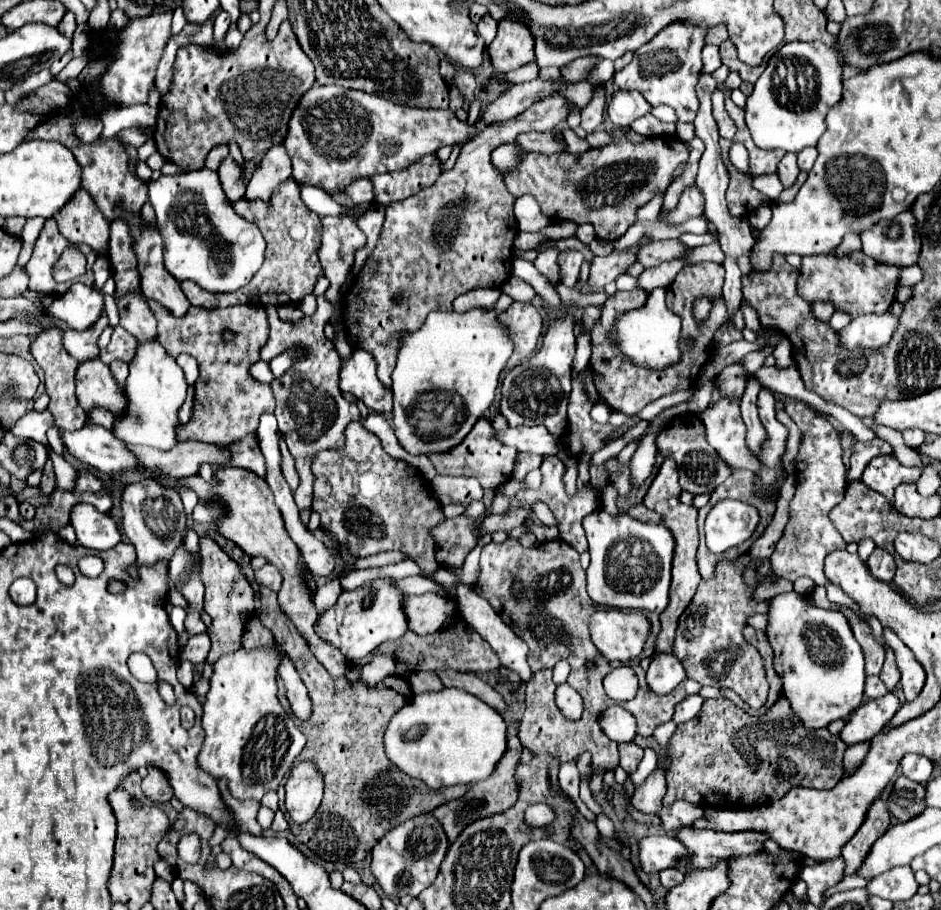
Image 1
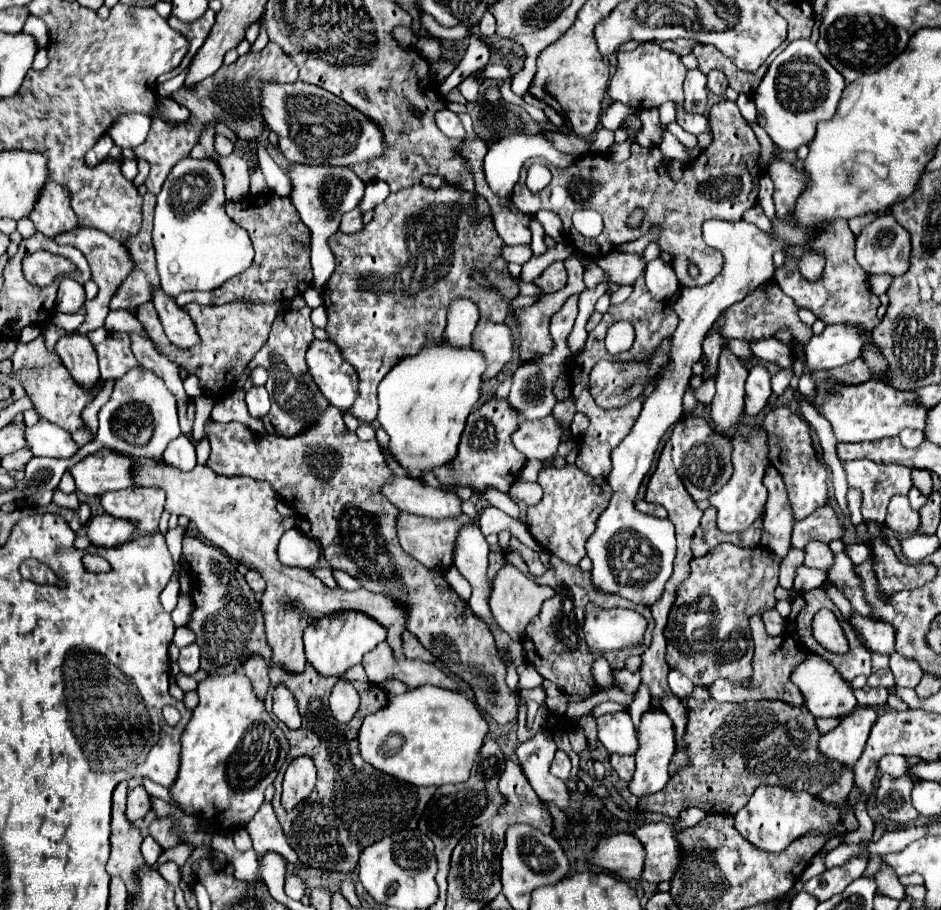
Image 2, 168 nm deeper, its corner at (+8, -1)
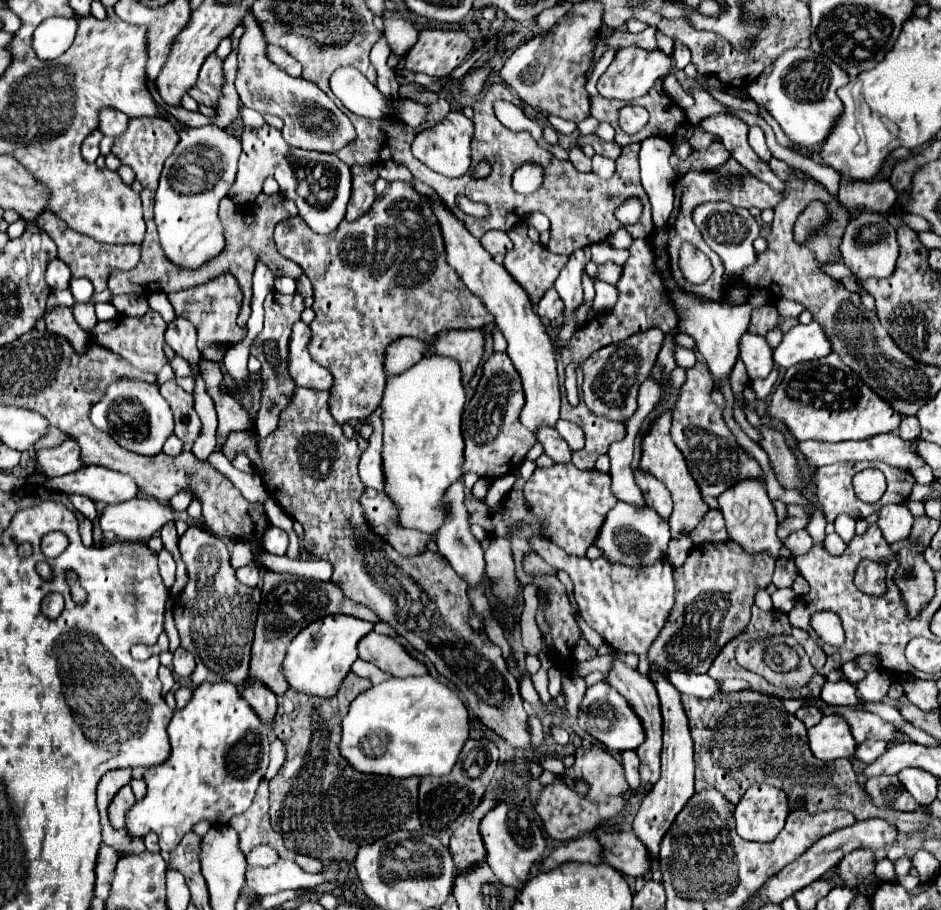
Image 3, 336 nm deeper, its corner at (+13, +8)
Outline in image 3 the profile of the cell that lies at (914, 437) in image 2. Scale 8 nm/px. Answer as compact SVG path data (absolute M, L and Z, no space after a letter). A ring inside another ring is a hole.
M905 417L905 419L901 421L899 435L901 435L901 439L905 439L905 441L917 439L917 437L919 437L919 423L917 423L917 419L915 419L915 417Z

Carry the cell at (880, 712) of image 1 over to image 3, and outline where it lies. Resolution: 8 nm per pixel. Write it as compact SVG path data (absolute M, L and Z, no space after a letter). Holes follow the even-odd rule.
M823 717L815 727L807 729L809 747L821 761L835 761L839 757L853 757L855 739L843 717Z

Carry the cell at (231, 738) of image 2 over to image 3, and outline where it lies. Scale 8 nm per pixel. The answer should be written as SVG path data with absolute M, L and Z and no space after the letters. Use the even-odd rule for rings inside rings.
M223 681L223 683L203 683L203 685L199 685L199 687L193 691L191 701L189 701L183 709L177 709L177 711L175 711L175 715L173 715L173 719L171 719L171 723L169 723L169 727L167 727L167 735L169 735L169 743L171 743L171 755L167 757L165 763L153 765L153 767L147 767L147 769L145 769L143 779L145 779L145 783L147 783L147 793L145 793L143 799L135 801L135 805L127 811L127 815L125 815L125 829L127 829L127 835L129 835L129 837L141 837L141 839L143 839L149 831L153 831L153 833L157 833L157 837L159 837L159 847L161 847L163 851L173 851L173 849L177 847L177 843L181 841L181 837L183 837L195 823L199 823L199 821L203 821L203 819L211 819L213 823L223 823L223 825L225 825L225 823L229 823L229 819L231 819L233 815L243 813L243 811L249 809L249 803L253 801L253 795L255 795L255 791L257 791L257 785L259 785L259 781L263 779L263 775L265 775L265 771L267 771L267 765L269 765L271 731L261 723L261 719L259 719L259 717L253 713L253 709L245 703L245 699L241 697L239 689L237 689L235 685Z

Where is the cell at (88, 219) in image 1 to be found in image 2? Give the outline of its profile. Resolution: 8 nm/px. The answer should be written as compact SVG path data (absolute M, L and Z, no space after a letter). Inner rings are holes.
M48 180L44 190L40 192L30 220L34 222L38 232L48 238L54 238L56 234L70 232L80 226L70 206L70 192L66 192L66 188L54 184L52 180Z

